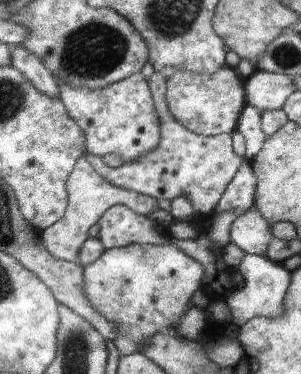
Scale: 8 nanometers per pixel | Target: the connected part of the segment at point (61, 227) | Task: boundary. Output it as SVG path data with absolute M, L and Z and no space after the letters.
M80 156L77 159L76 166L73 167L71 174L68 176L67 191L67 210L55 224L42 232L42 239L48 251L56 259L74 263L79 263L78 256L81 246L95 232L101 215L111 207L125 205L127 208L132 209L133 212L148 217L159 208L158 201L155 198L147 196L143 192L133 191L110 183L85 156Z

